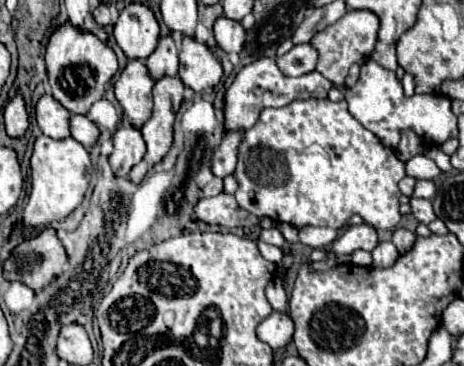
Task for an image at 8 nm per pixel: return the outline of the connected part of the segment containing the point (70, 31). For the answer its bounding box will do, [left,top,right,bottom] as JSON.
[44,22,118,114]

